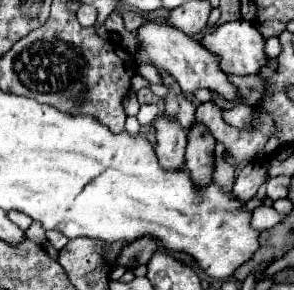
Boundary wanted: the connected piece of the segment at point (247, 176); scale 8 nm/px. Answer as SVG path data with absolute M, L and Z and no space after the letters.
M248 163L248 165L240 171L240 175L236 177L236 181L234 181L232 193L236 195L236 199L240 199L240 201L252 199L252 197L256 195L258 187L264 183L266 169L268 169L266 163L262 163L262 165L260 165L260 163Z

